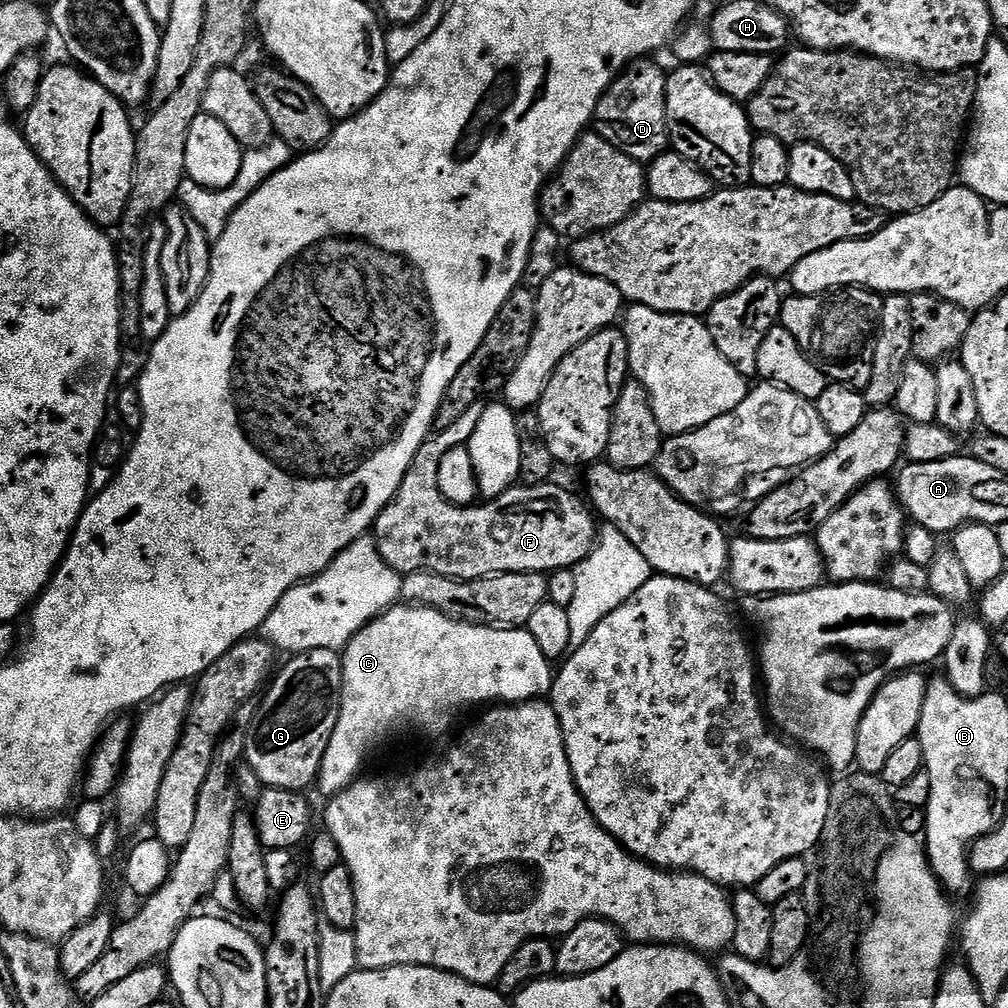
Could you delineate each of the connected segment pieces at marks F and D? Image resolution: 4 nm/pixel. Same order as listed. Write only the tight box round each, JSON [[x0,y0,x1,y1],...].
[[374,402,598,580],[594,60,670,162]]

